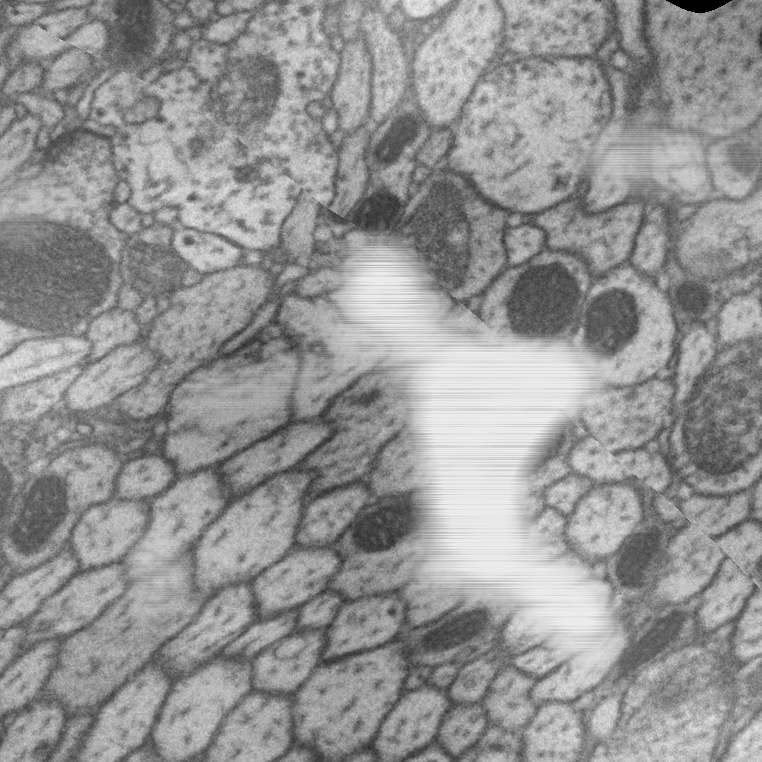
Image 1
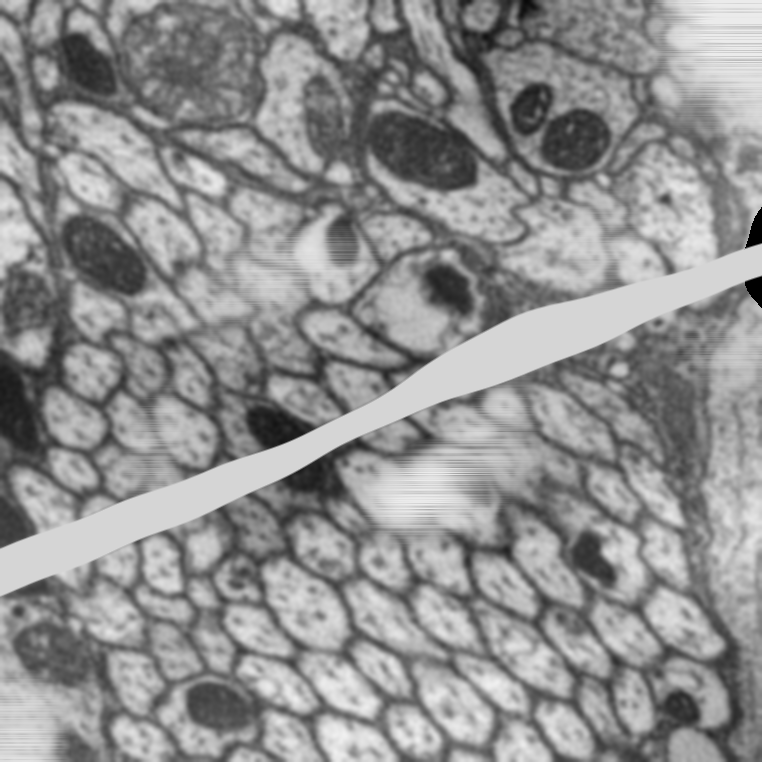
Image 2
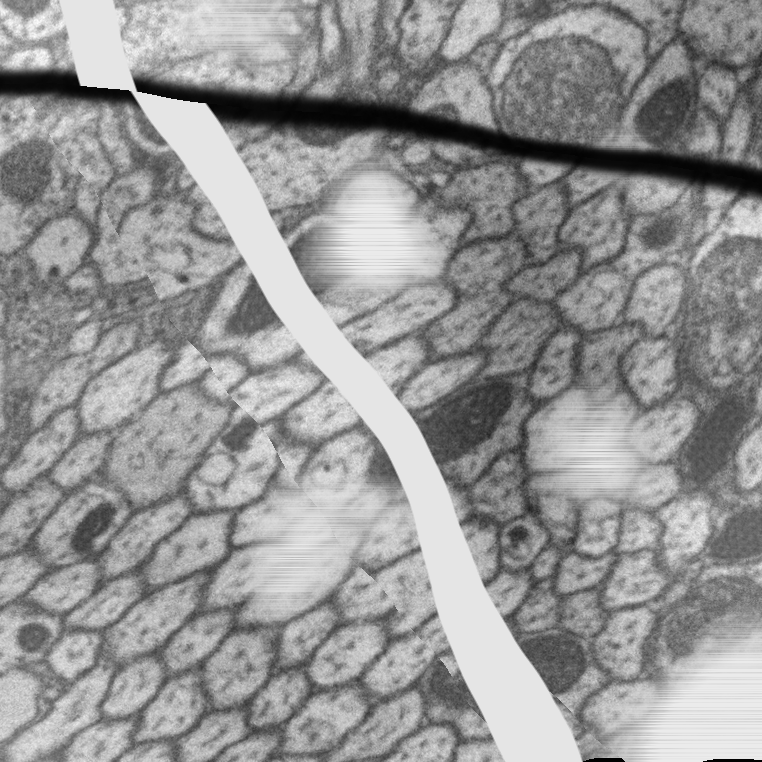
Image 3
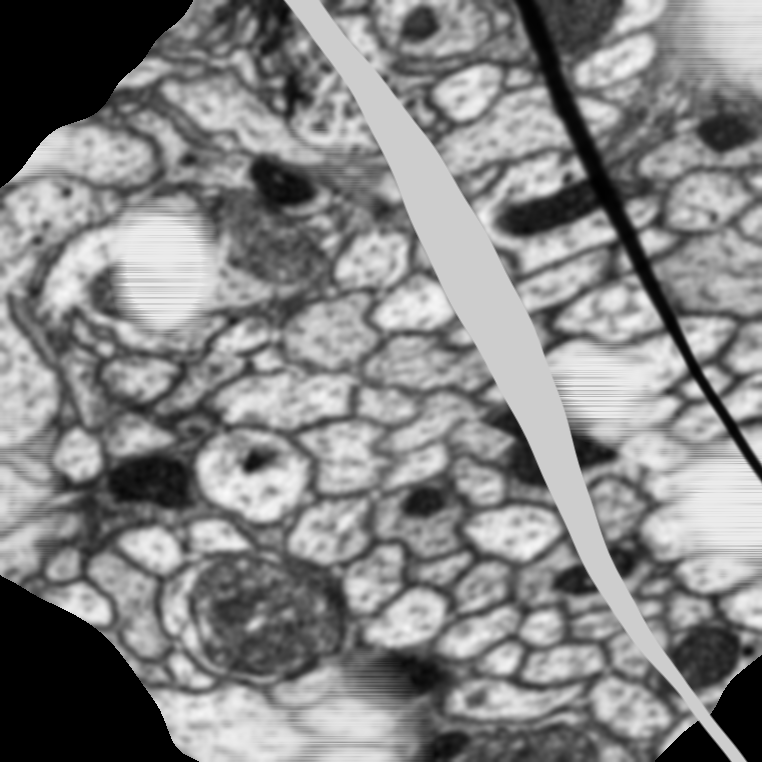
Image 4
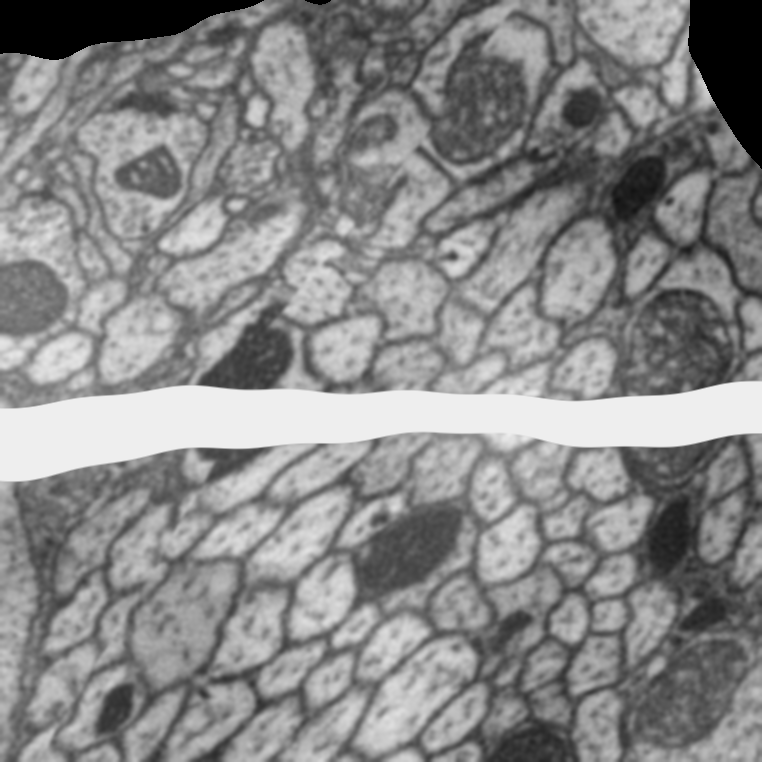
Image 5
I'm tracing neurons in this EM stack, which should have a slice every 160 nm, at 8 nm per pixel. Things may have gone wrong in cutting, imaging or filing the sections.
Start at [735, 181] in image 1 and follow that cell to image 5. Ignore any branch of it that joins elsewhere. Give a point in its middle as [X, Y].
[639, 100]

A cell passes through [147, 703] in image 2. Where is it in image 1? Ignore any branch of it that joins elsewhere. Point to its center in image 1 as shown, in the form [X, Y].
[554, 738]

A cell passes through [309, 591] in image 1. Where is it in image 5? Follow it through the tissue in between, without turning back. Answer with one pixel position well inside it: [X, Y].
[321, 598]

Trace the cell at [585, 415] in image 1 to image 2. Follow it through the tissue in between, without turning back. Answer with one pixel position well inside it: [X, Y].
[93, 314]

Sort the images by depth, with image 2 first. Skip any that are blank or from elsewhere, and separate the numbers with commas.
2, 3, 5, 4, 1

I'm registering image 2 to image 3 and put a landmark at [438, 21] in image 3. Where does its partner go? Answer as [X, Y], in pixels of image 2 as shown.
[336, 5]

